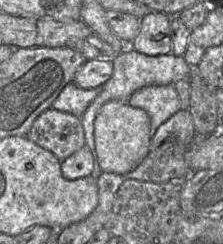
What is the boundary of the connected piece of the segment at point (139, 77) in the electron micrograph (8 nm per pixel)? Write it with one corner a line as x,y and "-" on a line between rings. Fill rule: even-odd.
126,43
127,47
118,54
113,62
113,74
111,78
103,84
97,97
92,101
84,114
81,122
84,129
86,145
90,149
93,157
93,171
91,177
97,179
102,173
95,149
94,121
101,107
112,100
128,102
130,96
138,89
146,86
174,84
181,79
189,79
193,67
189,66
183,56
175,56
172,53
167,55
148,56
131,48
131,43

